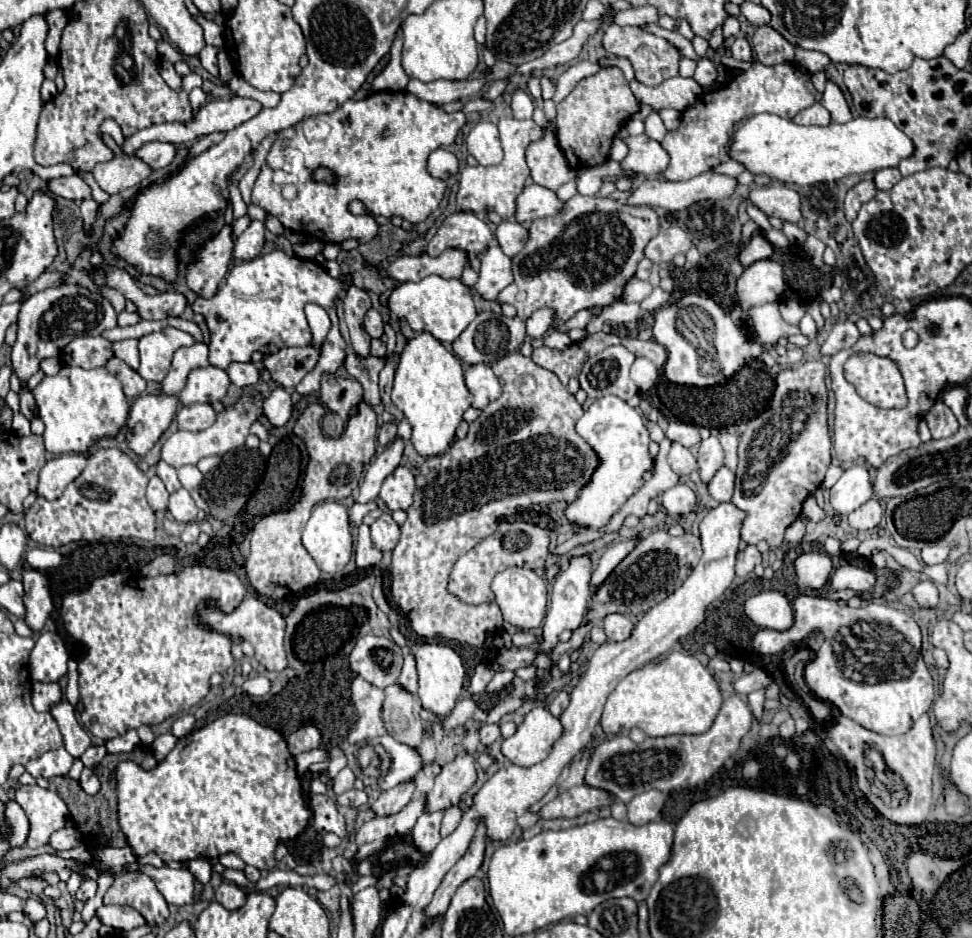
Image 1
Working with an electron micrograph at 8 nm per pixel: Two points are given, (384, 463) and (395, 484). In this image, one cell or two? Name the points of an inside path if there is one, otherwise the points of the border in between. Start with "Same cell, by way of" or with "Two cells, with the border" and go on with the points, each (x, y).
Two cells, with the border (378, 500), (381, 486), (387, 479), (387, 476), (390, 476), (395, 471), (395, 468), (403, 463)

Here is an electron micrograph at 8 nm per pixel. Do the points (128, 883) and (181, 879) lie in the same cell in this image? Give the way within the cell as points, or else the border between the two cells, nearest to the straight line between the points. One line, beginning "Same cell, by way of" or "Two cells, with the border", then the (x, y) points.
Two cells, with the border (114, 877), (119, 877), (129, 872), (141, 871), (155, 882), (155, 886), (163, 894), (168, 905)

